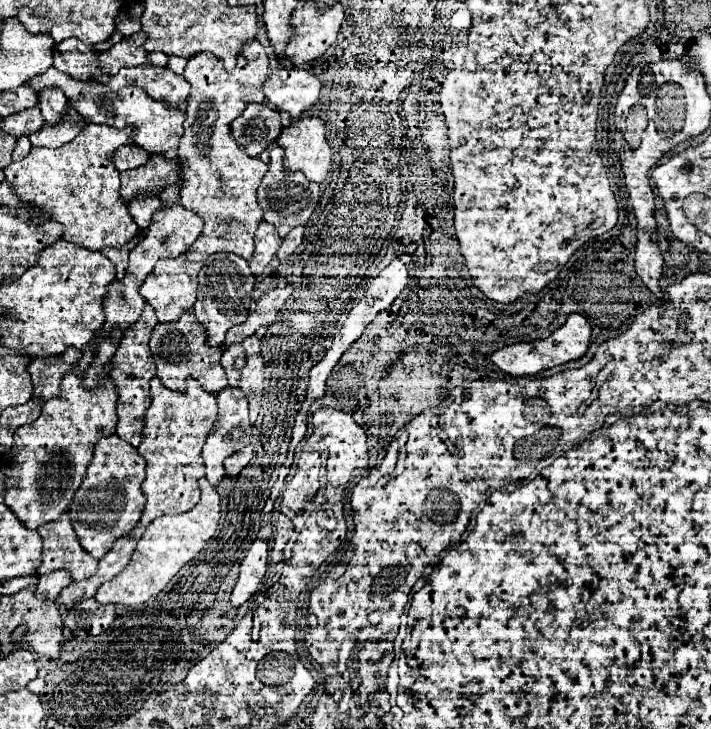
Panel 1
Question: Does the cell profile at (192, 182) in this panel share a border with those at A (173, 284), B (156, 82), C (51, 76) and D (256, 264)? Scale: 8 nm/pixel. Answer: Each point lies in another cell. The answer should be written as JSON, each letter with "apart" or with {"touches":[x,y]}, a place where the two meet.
{"A":{"touches":[192,261]},"B":{"touches":[189,90]},"C":{"touches":[183,129]},"D":{"touches":[254,239]}}

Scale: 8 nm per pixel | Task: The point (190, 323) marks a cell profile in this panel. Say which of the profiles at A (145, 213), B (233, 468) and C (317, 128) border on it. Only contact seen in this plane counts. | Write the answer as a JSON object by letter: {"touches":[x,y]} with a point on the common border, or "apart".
{"A":"apart","B":"apart","C":"apart"}

